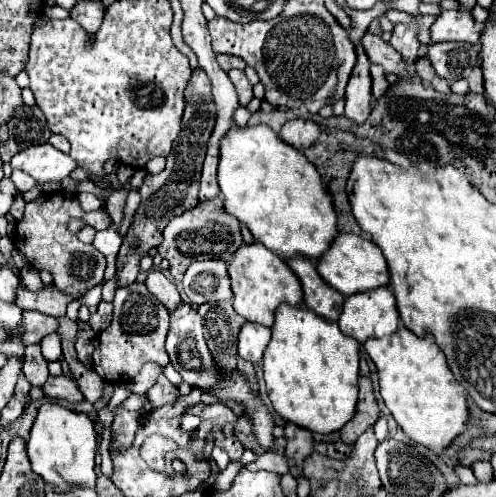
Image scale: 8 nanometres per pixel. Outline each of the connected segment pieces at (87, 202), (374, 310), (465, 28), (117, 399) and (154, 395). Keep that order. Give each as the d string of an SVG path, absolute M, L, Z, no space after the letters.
M78 193L78 201L80 201L80 207L84 209L84 211L94 211L94 209L100 209L104 203L96 197L96 195L92 195L92 193Z
M376 287L372 291L362 291L362 293L346 297L338 325L344 335L354 337L358 343L364 343L368 337L384 337L394 333L400 325L394 293L388 287Z
M444 11L436 17L430 27L430 41L470 41L476 43L480 39L480 31L468 11Z
M117 383L114 386L114 392L110 399L107 408L112 410L119 406L125 399L127 399L132 393L127 389L125 383Z
M164 375L158 379L152 389L149 389L147 398L152 401L154 407L162 407L162 405L174 405L180 397L180 391L178 387L174 387Z

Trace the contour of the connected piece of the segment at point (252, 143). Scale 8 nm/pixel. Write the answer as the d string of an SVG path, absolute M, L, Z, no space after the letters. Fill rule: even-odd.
M264 123L260 125L234 125L224 139L220 141L220 163L218 163L218 185L224 201L224 209L238 217L256 241L264 243L270 251L280 257L304 255L310 259L318 259L330 245L330 241L338 235L336 229L336 213L332 207L332 199L316 171L316 167L304 157L302 151L280 141L280 137Z

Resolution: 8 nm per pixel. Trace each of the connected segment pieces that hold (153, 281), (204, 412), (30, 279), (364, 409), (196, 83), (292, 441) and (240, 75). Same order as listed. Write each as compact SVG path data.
M150 271L146 277L146 287L152 295L156 295L168 311L176 309L176 305L182 305L182 297L176 289L176 285L160 271Z
M196 403L196 405L186 407L186 411L198 415L200 419L210 419L212 423L216 423L220 427L224 427L226 423L236 423L236 415L224 403L212 403L212 405Z
M32 265L22 267L20 269L20 275L22 275L22 281L24 281L24 285L26 285L28 291L40 291L44 287L54 287L54 283L52 285L44 285L42 279L40 279L40 273Z
M360 377L360 395L358 395L358 407L356 413L352 417L352 421L348 421L348 425L344 425L344 429L340 429L340 439L348 445L354 445L354 441L376 423L376 419L380 417L380 409L374 397L374 389L372 389L372 381L370 377Z
M196 67L192 71L192 77L186 85L184 95L186 95L186 109L182 117L182 131L176 143L172 145L172 153L166 157L166 169L158 175L148 173L144 177L144 183L138 189L142 201L134 213L132 225L128 227L124 235L124 243L116 257L116 277L120 277L120 287L136 281L136 275L140 271L138 269L140 259L152 247L162 243L162 231L168 225L168 221L198 205L200 171L202 171L202 163L206 157L206 145L216 123L216 103L212 101L212 83L208 81L208 75L204 73L204 69Z
M286 423L284 435L288 437L288 445L286 445L286 453L288 457L292 457L298 465L302 465L302 461L312 453L312 433L308 429L300 429L298 425Z
M238 69L228 71L228 75L230 75L230 79L232 79L234 87L236 87L236 93L238 93L240 105L246 107L246 105L252 101L252 97L254 97L254 95L252 95L252 85L250 85L250 81L246 79L244 71L238 71Z

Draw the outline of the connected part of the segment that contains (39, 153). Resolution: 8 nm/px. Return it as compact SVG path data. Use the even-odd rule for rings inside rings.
M50 143L32 145L20 153L16 153L10 161L14 169L20 169L34 177L38 183L46 181L62 181L70 175L72 169L76 169L76 161L52 147Z

